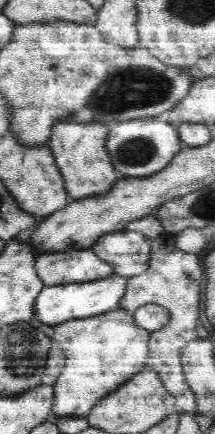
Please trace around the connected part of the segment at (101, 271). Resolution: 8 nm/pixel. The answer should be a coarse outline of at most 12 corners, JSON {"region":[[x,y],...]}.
{"region":[[92,249],[36,255],[43,286],[116,275]]}

